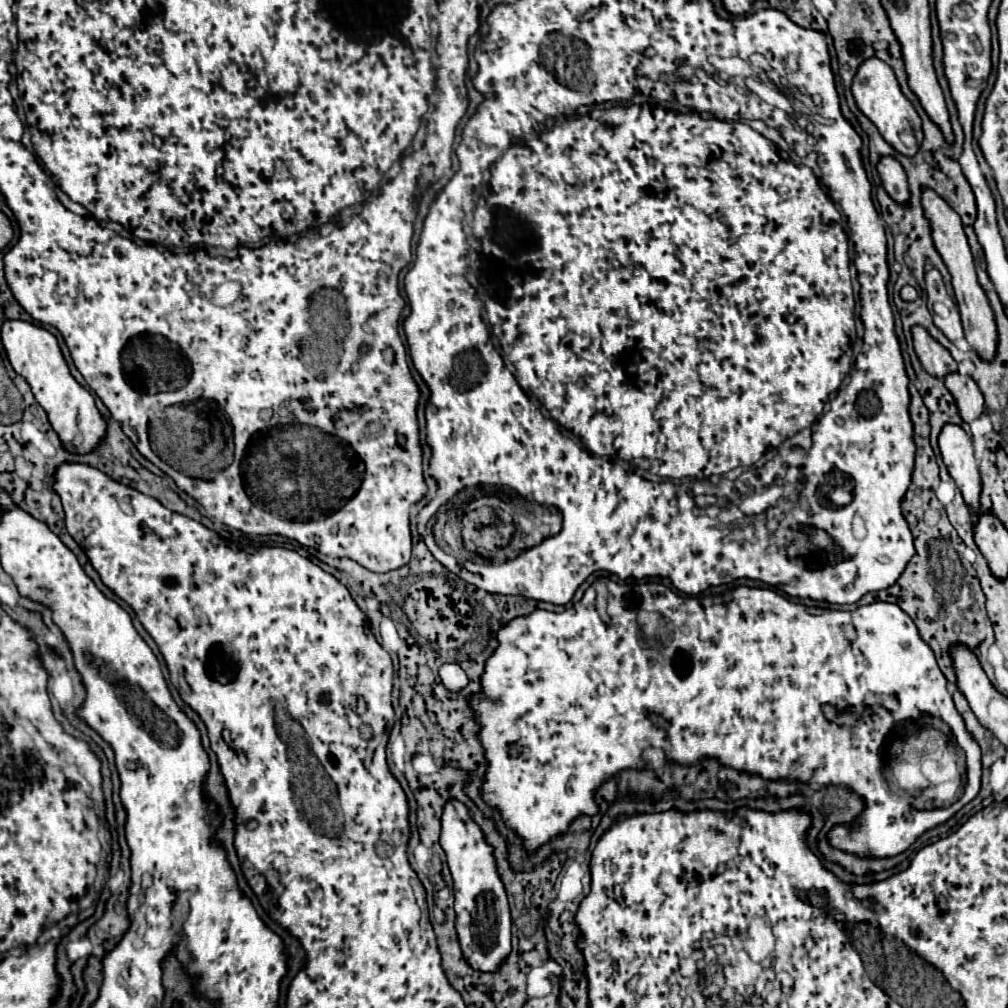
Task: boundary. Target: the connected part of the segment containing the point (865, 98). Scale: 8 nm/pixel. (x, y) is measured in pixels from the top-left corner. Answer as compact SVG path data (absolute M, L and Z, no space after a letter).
M870 57L858 67L858 73L854 75L854 83L852 83L852 95L854 95L860 111L878 127L882 137L896 151L900 151L906 157L912 157L918 151L918 145L922 143L920 117L918 117L916 109L912 107L912 103L902 95L898 81L894 77L894 71L884 61Z

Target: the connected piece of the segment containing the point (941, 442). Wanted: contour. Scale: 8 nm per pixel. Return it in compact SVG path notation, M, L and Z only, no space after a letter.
M946 423L938 435L938 447L948 473L962 491L964 501L970 505L972 515L980 513L978 493L980 493L980 473L978 461L974 457L972 437L954 423Z

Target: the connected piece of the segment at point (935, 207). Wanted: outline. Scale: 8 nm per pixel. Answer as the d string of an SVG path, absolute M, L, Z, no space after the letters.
M922 187L922 209L924 209L924 217L930 221L934 247L940 253L944 265L948 267L948 273L952 275L952 287L954 287L954 295L956 295L962 325L964 325L964 337L982 359L992 359L994 351L996 351L996 343L998 343L994 313L990 309L990 303L986 301L986 295L982 293L982 287L978 285L974 259L972 259L968 241L966 241L966 235L962 229L962 221L960 221L958 213L954 213L954 209L950 209L948 203L928 187Z

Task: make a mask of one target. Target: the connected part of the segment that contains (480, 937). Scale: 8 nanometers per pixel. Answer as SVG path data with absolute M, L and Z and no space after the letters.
M448 799L444 805L440 845L448 857L448 867L454 879L456 931L462 953L466 955L468 963L478 971L498 969L498 965L502 965L512 949L512 921L506 887L498 875L494 847L486 843L480 825L474 823L468 807L458 799Z

